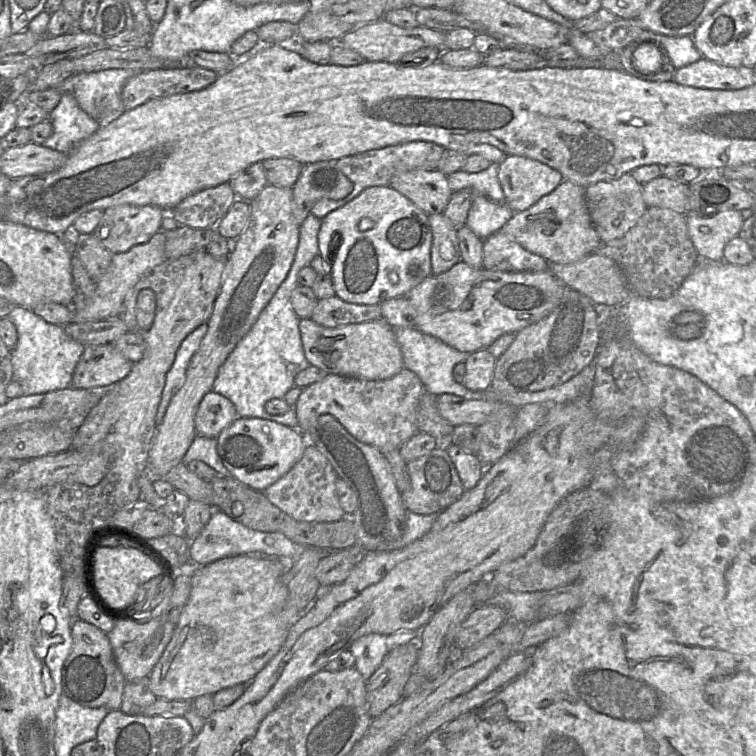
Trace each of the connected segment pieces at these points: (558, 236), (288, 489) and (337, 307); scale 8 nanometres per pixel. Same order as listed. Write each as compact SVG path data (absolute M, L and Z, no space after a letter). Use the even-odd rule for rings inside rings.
M563 180L550 194L543 196L529 209L514 213L498 231L521 245L525 250L541 256L549 264L572 264L594 253L601 241L591 221L584 189Z
M307 440L302 458L280 479L264 490L269 501L297 521L337 522L346 518L336 494L338 475L330 461Z
M332 296L319 299L310 319L321 326L338 327L381 318L380 304L353 304Z

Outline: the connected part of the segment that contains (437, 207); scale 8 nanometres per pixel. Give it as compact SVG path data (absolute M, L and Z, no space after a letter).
M437 169L397 173L391 178L389 186L427 215L444 213L453 194L447 176Z

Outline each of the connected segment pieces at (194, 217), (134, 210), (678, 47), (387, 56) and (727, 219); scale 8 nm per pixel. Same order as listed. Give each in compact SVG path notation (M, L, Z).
M226 182L189 195L173 209L173 216L181 226L216 227L237 199L230 182Z
M117 205L104 210L93 234L112 254L149 241L162 230L162 208L154 205Z
M644 30L632 43L655 42L660 44L668 53L671 64L675 69L700 60L703 56L696 48L692 36L667 36Z
M382 18L378 21L358 26L343 35L338 42L346 48L358 52L366 61L397 63L403 56L421 48L434 47L440 51L445 51L445 41L445 32L421 26L401 28Z
M725 210L710 216L703 216L697 211L686 213L688 235L701 259L722 261L725 245L739 235L744 217L739 210Z

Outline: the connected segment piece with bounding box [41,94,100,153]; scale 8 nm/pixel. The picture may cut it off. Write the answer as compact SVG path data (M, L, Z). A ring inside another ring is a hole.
M63 94L58 106L50 113L53 134L41 145L69 153L80 141L97 131L100 124L89 116L71 94Z

